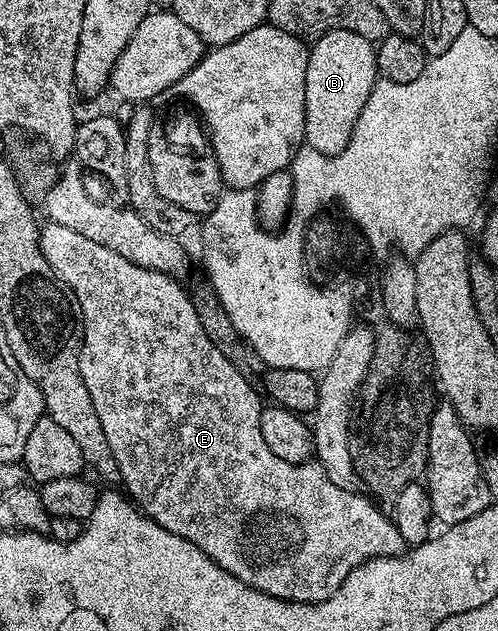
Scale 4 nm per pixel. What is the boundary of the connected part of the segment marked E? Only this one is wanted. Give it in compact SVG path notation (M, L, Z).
M52 221L46 224L46 227L44 224L40 228L43 257L47 257L51 269L55 269L57 276L75 293L83 313L85 340L81 342L81 360L79 361L79 369L83 373L83 385L87 385L87 393L91 393L95 413L100 423L103 424L103 433L107 433L107 445L111 445L111 453L117 462L117 468L121 474L120 482L125 483L124 490L128 498L150 519L153 519L163 529L203 549L203 553L207 553L211 561L215 561L223 570L231 573L247 586L257 591L266 591L269 595L280 599L289 599L292 603L323 601L331 597L331 593L335 593L335 589L339 589L339 585L347 581L351 569L363 565L363 561L375 557L399 555L406 550L407 545L399 529L386 512L384 515L380 511L382 508L376 502L370 501L364 494L363 496L357 495L361 493L356 490L335 485L335 481L331 481L331 477L323 473L321 464L316 461L303 463L283 461L283 457L275 457L275 453L267 449L267 441L263 441L263 429L261 428L262 396L243 379L242 373L239 373L228 357L211 343L211 337L203 331L203 324L199 321L190 292L186 288L181 288L177 284L180 282L174 276L135 265L127 261L127 257L119 257L119 253L95 241L87 241L87 237L83 237L83 233L75 233L75 229L67 229Z

